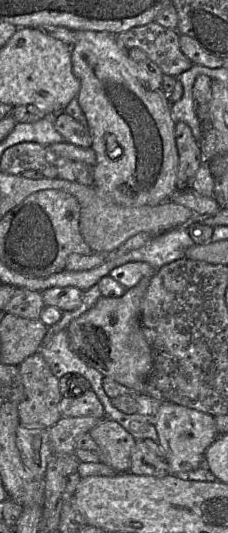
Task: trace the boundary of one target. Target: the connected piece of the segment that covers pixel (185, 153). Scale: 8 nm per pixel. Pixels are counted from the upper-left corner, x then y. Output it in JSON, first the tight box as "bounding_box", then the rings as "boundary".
{"bounding_box":[175,122,204,191],"boundary":[[[176,122],[175,141],[179,156],[176,190],[185,191],[191,189],[196,172],[204,158],[199,141],[185,122]]]}

